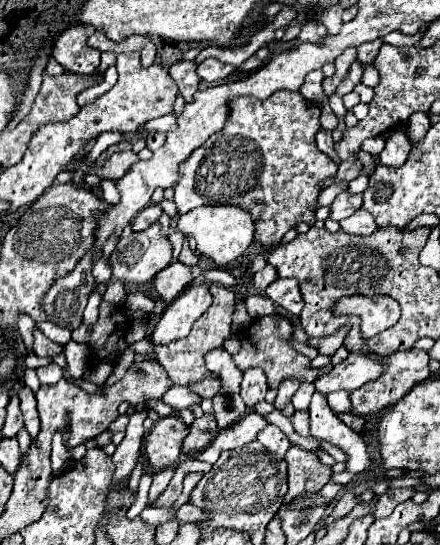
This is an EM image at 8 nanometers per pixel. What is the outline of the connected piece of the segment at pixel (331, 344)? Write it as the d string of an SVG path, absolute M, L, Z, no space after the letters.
M342 326L342 328L338 328L334 334L330 334L330 336L322 336L322 338L308 338L306 340L306 344L308 346L312 346L312 348L316 348L318 350L318 354L324 354L324 356L334 356L334 352L344 344L344 338L348 336L348 332L350 332L350 326Z

